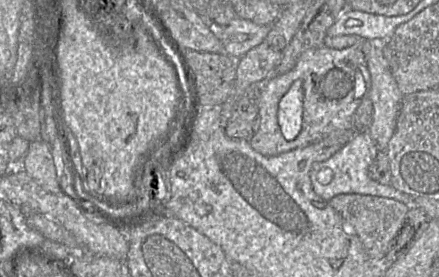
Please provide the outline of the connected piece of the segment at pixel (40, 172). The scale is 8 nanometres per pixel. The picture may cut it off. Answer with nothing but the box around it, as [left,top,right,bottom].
[20,140,62,194]

